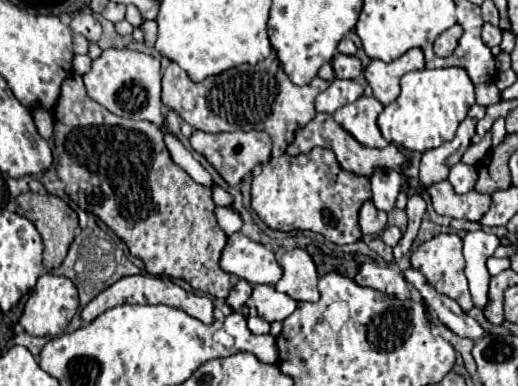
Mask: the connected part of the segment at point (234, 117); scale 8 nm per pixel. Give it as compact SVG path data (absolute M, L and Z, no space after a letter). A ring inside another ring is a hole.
M275 49L271 55L257 65L245 63L243 67L231 67L211 79L203 79L203 83L195 83L189 75L177 65L169 63L163 73L163 105L181 115L193 129L201 129L207 133L219 131L251 131L259 129L271 135L273 141L273 157L281 157L287 145L293 141L293 133L297 127L309 123L317 111L313 111L313 99L329 87L329 81L315 77L311 83L299 87L291 83L287 73L283 71Z

